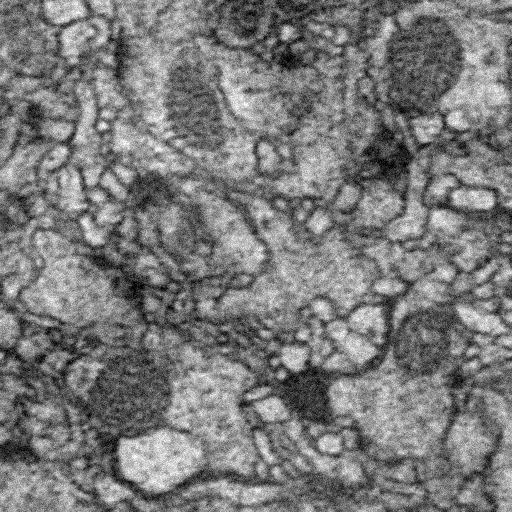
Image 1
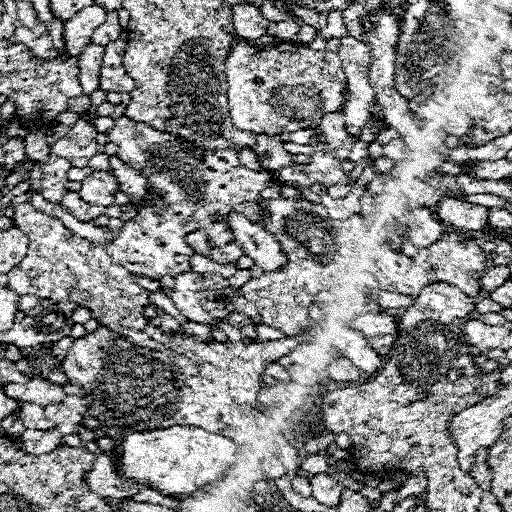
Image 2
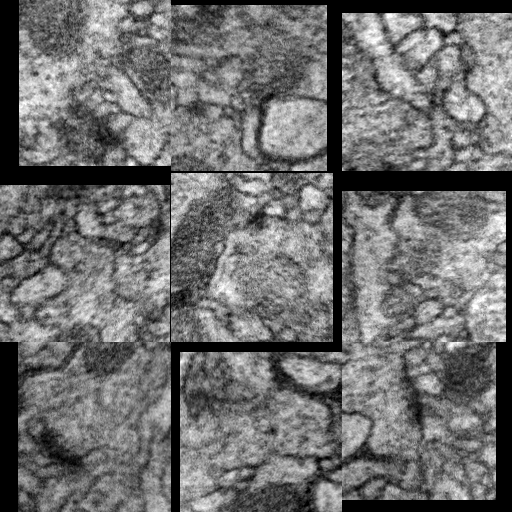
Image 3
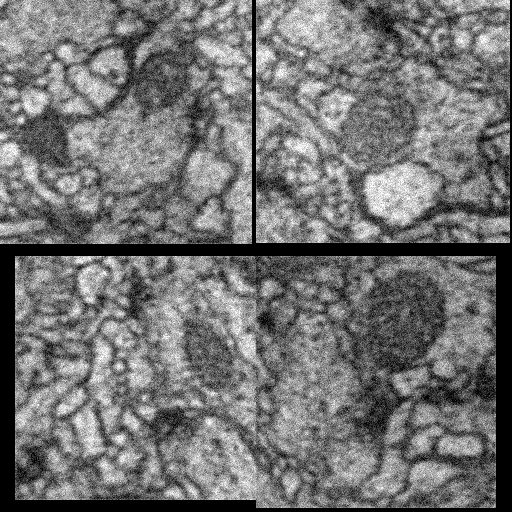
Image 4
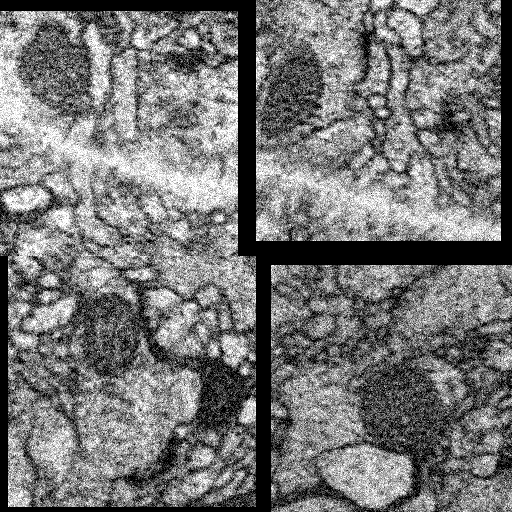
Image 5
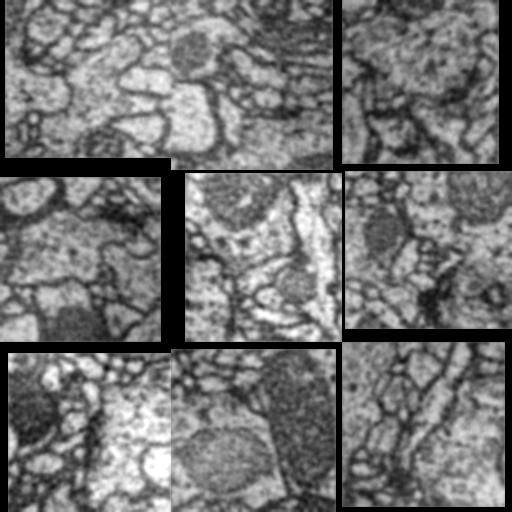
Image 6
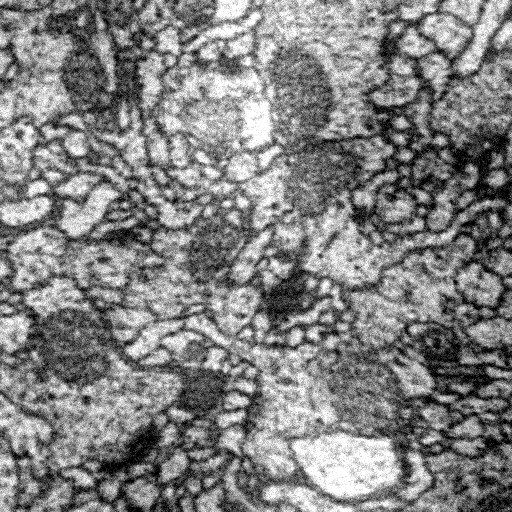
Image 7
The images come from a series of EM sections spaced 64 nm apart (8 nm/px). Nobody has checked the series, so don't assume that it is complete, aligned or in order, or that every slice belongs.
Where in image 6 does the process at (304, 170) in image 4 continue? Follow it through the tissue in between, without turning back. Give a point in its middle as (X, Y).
(255, 72)

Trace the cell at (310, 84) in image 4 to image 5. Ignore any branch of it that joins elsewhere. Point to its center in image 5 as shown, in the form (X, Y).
(481, 377)

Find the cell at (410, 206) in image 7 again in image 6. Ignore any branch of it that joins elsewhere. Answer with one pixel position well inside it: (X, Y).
(46, 28)

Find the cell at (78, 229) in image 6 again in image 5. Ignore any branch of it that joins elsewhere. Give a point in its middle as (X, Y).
(39, 249)

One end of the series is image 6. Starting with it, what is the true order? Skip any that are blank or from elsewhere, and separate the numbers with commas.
6, 3, 7, 2, 5, 1, 4

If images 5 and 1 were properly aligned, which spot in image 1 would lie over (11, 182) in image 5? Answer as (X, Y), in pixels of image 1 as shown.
(487, 182)

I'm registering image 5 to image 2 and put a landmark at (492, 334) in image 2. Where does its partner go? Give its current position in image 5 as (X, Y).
(48, 315)

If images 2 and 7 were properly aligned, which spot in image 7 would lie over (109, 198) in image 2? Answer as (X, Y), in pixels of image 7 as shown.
(384, 216)

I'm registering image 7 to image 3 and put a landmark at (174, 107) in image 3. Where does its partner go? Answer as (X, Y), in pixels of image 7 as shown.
(510, 441)

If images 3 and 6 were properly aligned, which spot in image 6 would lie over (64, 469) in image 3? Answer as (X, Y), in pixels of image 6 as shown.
(451, 112)

